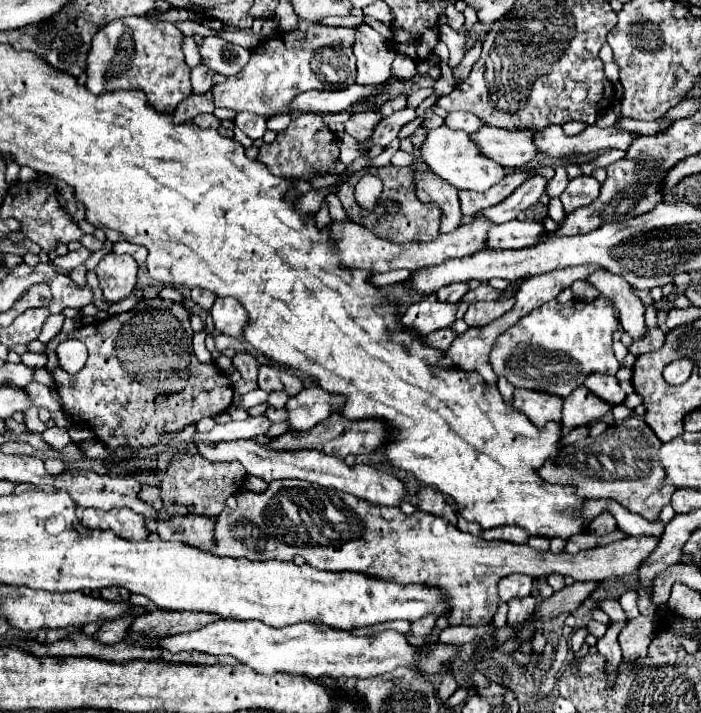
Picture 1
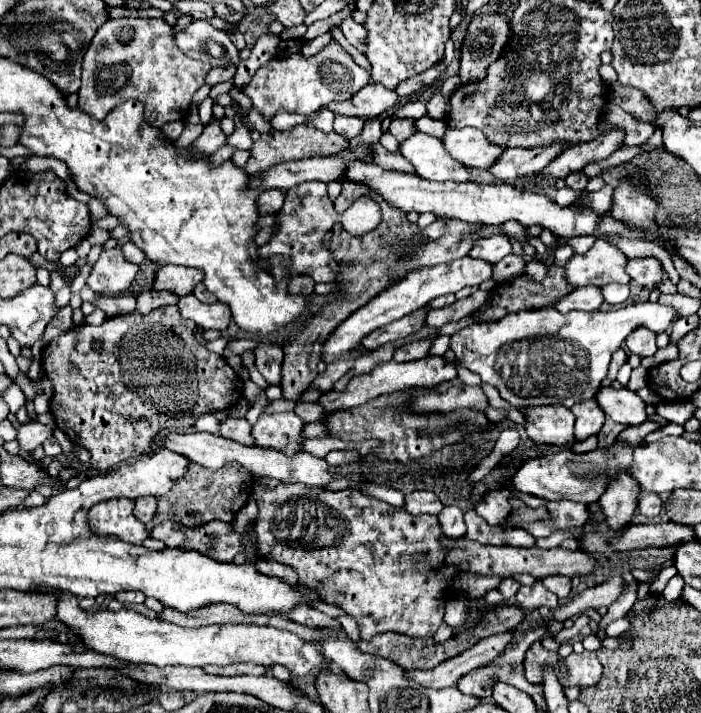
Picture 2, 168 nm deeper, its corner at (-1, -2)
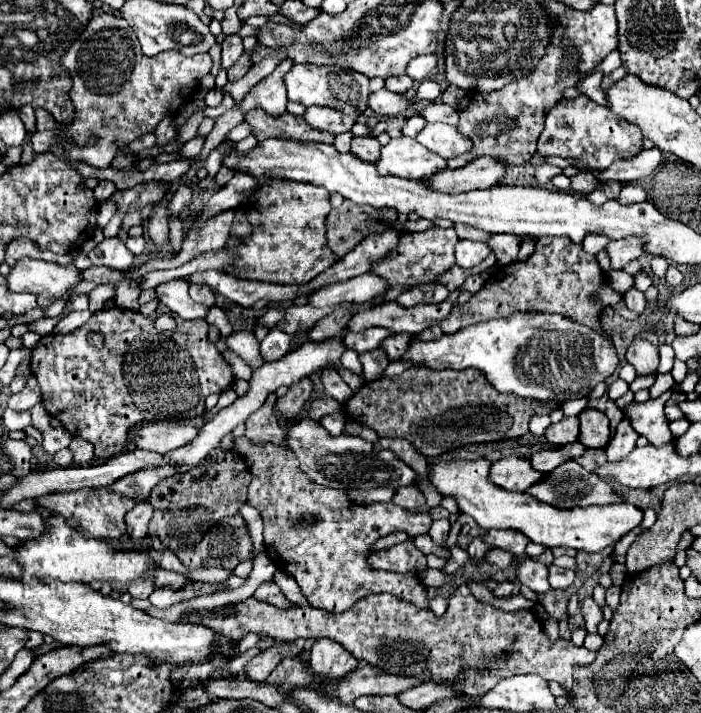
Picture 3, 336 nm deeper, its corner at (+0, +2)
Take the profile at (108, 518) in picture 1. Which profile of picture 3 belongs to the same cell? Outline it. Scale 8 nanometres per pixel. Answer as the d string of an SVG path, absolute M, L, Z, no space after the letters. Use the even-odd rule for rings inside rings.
M87 488L79 492L55 492L49 496L35 498L37 506L49 508L53 514L63 516L69 526L79 530L85 538L97 538L97 540L117 540L125 534L125 514L135 506L131 498L125 498L111 488Z

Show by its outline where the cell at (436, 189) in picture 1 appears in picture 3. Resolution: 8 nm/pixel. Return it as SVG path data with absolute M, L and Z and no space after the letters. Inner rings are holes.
M355 136L351 140L351 152L365 162L373 162L379 158L379 150L381 144L377 142L377 138L369 138L369 136Z

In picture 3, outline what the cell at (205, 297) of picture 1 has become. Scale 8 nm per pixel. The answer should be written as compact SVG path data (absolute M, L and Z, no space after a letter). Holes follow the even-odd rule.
M191 284L189 286L189 296L203 306L213 306L215 304L215 296L213 296L213 292L207 284Z

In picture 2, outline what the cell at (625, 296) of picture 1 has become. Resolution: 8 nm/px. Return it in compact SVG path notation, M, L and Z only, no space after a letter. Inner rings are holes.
M636 328L628 338L626 338L626 346L632 354L638 356L652 356L658 346L656 346L656 334L650 332L648 328Z

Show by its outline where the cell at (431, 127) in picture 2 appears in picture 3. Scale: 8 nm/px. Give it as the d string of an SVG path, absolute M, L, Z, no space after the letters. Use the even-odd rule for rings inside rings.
M411 116L407 122L405 122L405 126L403 126L403 134L407 136L407 138L415 138L415 134L419 134L419 130L425 126L425 118L421 118L421 116Z

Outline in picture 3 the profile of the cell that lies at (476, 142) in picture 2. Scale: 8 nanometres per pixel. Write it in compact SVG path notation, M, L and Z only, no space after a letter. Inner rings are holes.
M427 122L415 140L423 144L427 150L443 156L445 160L471 150L471 142L463 138L455 126L441 124L441 122L435 122L435 124Z

